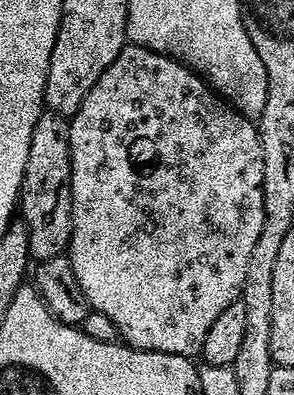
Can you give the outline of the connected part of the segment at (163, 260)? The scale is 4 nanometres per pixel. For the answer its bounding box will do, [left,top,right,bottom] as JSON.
[68,44,264,358]

